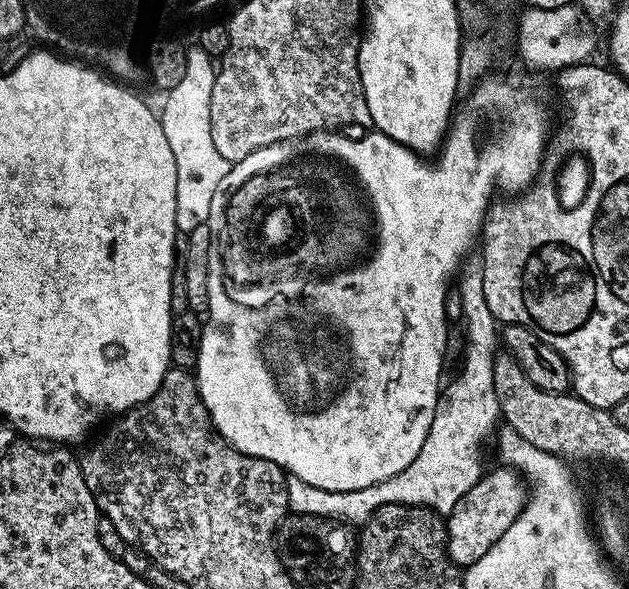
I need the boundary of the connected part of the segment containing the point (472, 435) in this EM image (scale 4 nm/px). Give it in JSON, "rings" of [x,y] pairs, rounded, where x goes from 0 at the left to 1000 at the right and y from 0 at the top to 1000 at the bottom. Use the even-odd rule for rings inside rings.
{"rings":[[[750,428],[742,433],[730,457],[728,477],[725,497],[731,503],[733,542],[736,550],[741,550],[744,574],[744,584],[734,594],[734,637],[719,643],[715,650],[711,647],[701,657],[696,671],[696,691],[687,706],[680,740],[674,740],[674,756],[668,759],[668,767],[661,767],[661,781],[655,781],[655,788],[649,788],[649,795],[642,795],[642,801],[630,801],[630,808],[623,808],[591,829],[572,829],[560,835],[507,834],[504,839],[488,839],[490,842],[463,840],[461,861],[466,871],[517,878],[536,883],[544,890],[564,890],[563,886],[580,890],[610,856],[642,856],[644,859],[679,859],[682,866],[707,876],[719,869],[719,862],[725,862],[725,849],[731,849],[731,842],[738,842],[738,835],[744,835],[744,829],[750,829],[750,822],[765,815],[769,803],[766,762],[771,761],[779,735],[782,735],[781,744],[787,735],[785,722],[798,710],[795,686],[789,679],[789,645],[782,645],[795,567],[792,545],[782,537],[781,525],[776,523],[776,509],[769,504],[769,452],[765,430]]]}

